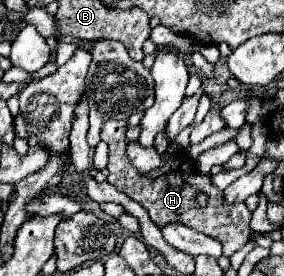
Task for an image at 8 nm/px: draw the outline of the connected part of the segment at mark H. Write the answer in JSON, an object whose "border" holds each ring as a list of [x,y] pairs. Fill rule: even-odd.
{"border":[[[106,121],[102,125],[102,141],[106,141],[108,149],[110,149],[108,165],[106,165],[108,183],[112,183],[118,191],[126,193],[130,199],[138,201],[150,213],[150,219],[154,219],[156,225],[166,225],[170,221],[184,223],[190,229],[200,231],[200,233],[210,235],[212,239],[220,241],[226,257],[230,257],[232,253],[236,253],[250,241],[252,213],[246,209],[244,203],[234,203],[234,205],[222,203],[222,199],[218,199],[218,195],[222,195],[222,191],[218,191],[210,183],[210,175],[200,175],[196,169],[192,169],[190,159],[178,157],[174,161],[168,161],[164,167],[160,167],[148,175],[142,175],[142,173],[138,173],[138,169],[134,169],[134,165],[126,157],[128,141],[126,141],[126,123],[124,121]],[[198,191],[204,191],[208,195],[208,205],[204,209],[200,209],[196,205]]]}

